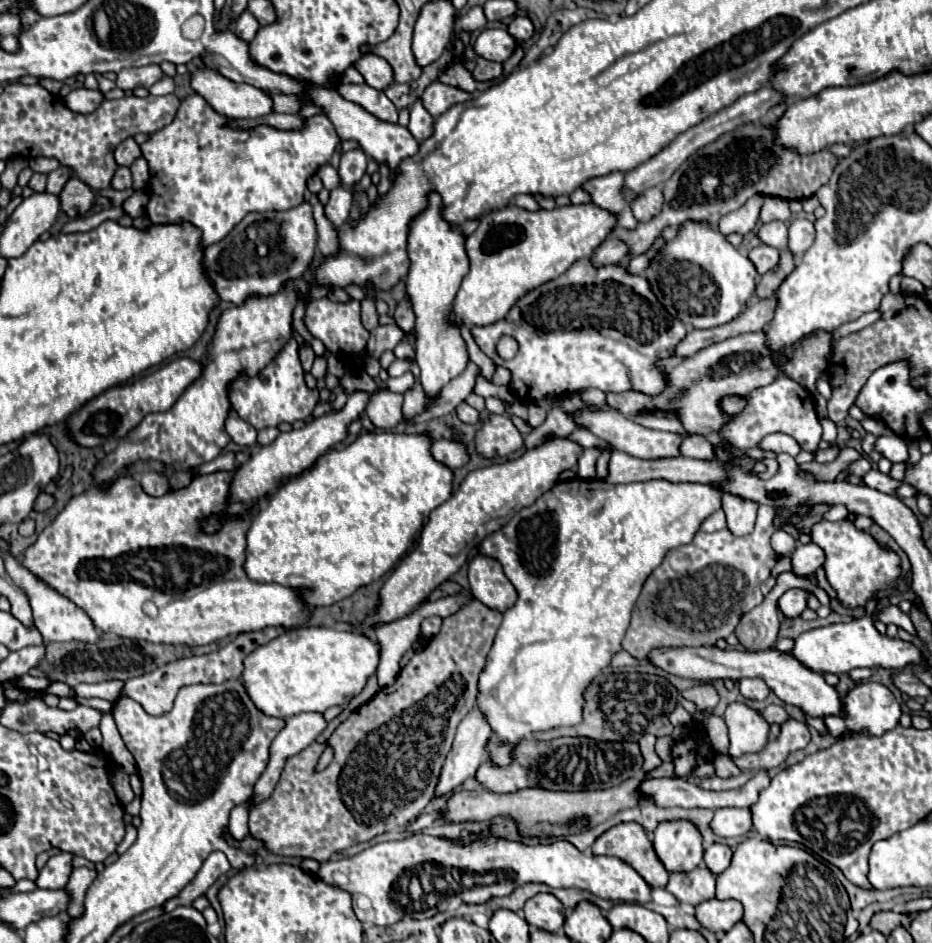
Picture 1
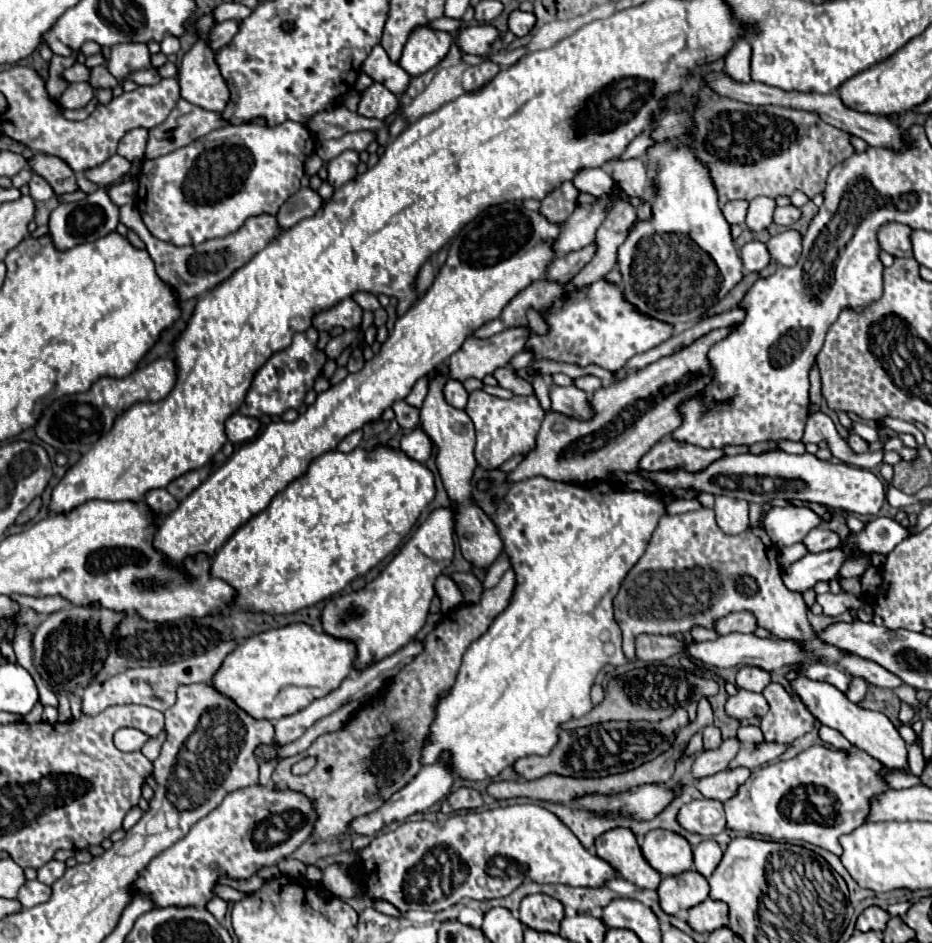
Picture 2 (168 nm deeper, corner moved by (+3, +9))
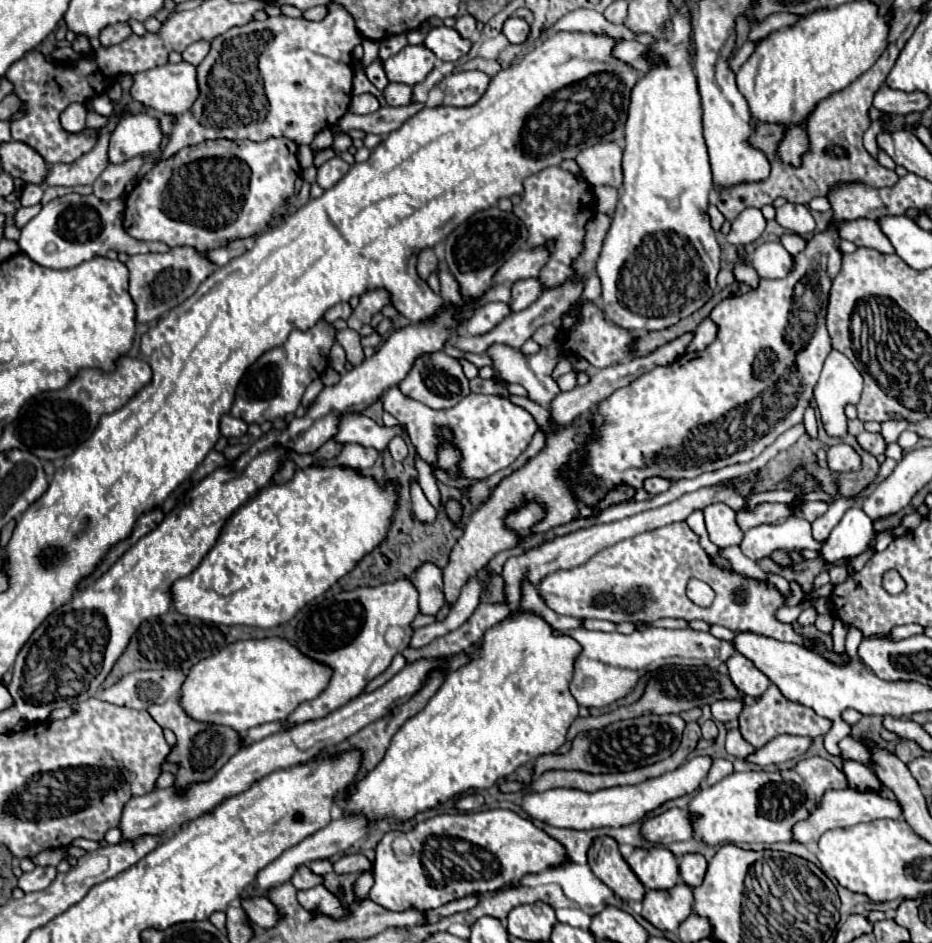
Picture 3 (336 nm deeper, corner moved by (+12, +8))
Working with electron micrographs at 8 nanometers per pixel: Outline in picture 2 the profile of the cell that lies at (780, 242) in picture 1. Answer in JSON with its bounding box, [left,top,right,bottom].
[775,206,801,226]

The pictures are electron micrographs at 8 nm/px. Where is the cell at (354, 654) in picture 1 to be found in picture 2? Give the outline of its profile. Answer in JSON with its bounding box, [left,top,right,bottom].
[211,624,353,720]

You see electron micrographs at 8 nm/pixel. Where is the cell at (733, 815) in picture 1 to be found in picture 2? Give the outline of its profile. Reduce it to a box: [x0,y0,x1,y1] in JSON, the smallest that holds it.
[677,800,725,836]

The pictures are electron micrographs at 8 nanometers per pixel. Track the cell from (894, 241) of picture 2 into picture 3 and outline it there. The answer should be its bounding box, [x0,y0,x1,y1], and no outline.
[840,219,894,253]

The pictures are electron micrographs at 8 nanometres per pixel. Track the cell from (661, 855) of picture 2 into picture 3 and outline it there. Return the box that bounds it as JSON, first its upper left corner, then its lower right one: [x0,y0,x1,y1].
[626,847,678,889]

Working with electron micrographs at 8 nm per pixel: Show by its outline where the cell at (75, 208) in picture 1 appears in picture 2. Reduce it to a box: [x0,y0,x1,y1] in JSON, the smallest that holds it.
[27,154,77,196]

